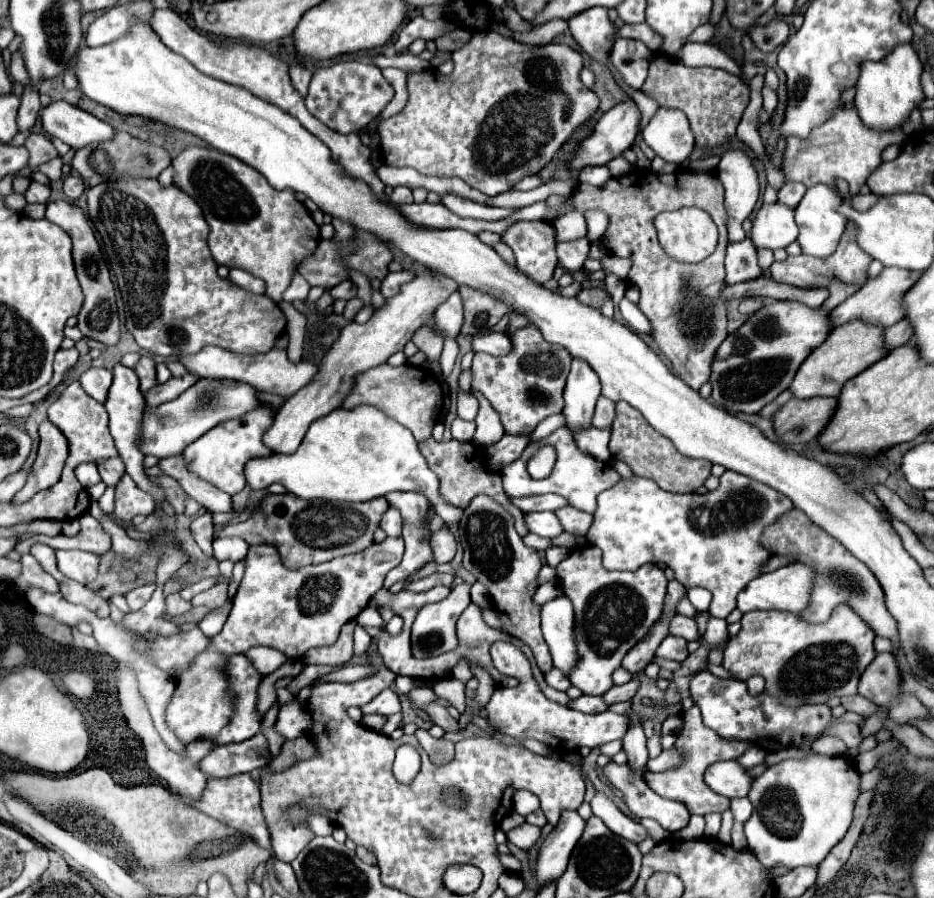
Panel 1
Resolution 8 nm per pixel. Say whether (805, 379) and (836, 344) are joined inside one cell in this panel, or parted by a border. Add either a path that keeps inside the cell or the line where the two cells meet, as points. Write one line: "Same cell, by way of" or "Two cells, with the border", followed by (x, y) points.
Same cell, by way of (819, 367)

